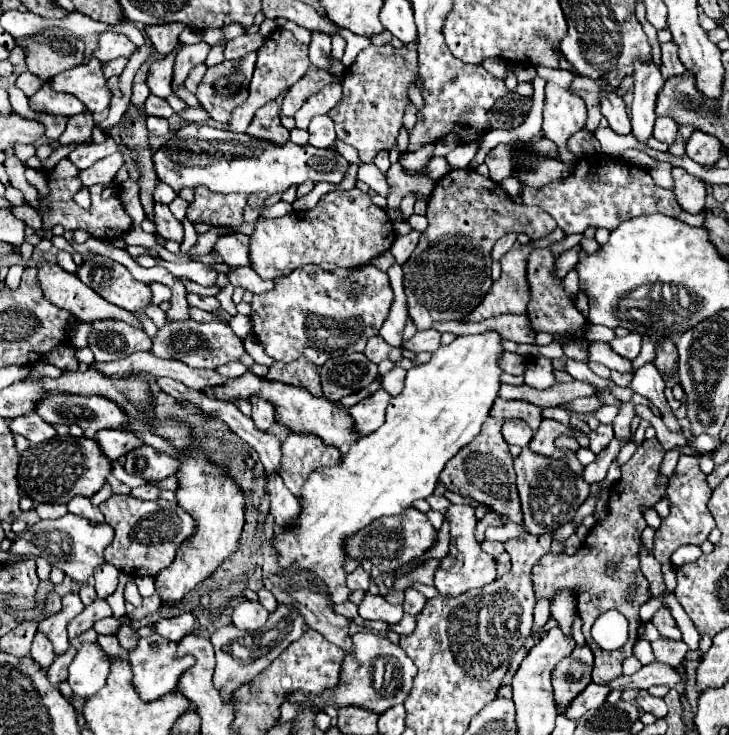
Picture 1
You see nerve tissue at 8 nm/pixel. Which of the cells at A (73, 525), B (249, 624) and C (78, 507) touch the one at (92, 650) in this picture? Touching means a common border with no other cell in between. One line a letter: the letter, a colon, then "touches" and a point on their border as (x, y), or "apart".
A: apart
B: apart
C: apart

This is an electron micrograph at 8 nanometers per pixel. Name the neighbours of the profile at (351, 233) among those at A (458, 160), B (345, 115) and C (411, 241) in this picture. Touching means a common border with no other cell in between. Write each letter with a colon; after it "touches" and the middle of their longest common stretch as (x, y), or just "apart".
A: apart
B: apart
C: touches (391, 243)

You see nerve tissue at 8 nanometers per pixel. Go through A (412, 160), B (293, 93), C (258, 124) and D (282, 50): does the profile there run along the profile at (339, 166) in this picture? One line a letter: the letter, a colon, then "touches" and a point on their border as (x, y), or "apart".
A: apart
B: apart
C: touches (265, 140)
D: touches (235, 131)

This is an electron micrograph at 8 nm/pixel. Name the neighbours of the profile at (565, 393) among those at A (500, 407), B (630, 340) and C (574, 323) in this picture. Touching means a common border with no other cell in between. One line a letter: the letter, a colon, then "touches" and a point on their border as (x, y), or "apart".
A: touches (520, 400)
B: apart
C: apart

